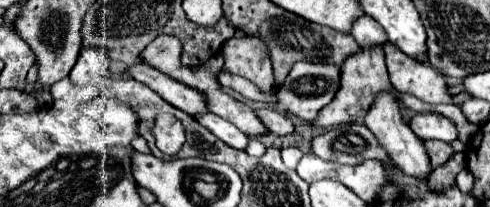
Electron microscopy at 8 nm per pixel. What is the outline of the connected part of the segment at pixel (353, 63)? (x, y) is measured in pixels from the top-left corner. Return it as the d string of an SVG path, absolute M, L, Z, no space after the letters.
M368 47L368 49L358 49L356 53L352 53L340 67L340 89L336 91L332 103L328 103L324 109L320 109L320 115L312 121L312 127L316 129L326 129L326 127L334 127L334 125L344 125L344 123L362 123L374 95L378 91L392 91L396 97L400 97L404 101L406 107L414 109L416 113L426 113L426 111L436 111L436 105L424 103L412 95L402 95L398 91L394 91L394 87L390 85L388 79L388 71L384 65L384 53L382 47Z

